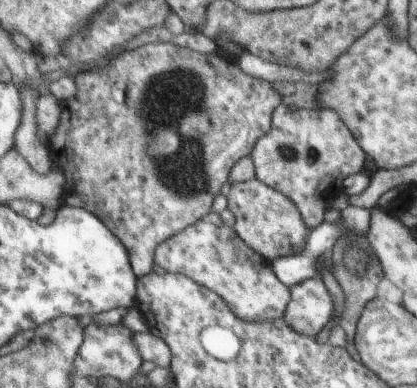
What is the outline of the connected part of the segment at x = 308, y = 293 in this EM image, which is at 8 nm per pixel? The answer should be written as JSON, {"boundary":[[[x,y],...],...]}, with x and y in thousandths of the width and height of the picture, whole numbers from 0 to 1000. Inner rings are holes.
{"boundary":[[[770,711],[695,742],[693,794],[681,822],[722,861],[755,869],[801,804],[794,760]]]}

